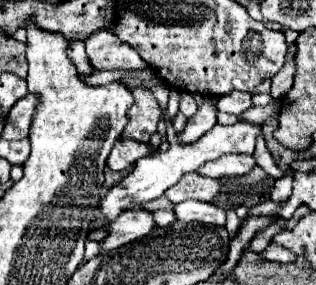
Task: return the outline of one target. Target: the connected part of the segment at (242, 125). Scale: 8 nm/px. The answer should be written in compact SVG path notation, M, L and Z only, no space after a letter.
M238 120L232 126L222 126L216 124L210 132L206 132L200 140L192 142L192 144L182 144L182 142L174 142L170 144L168 152L158 152L154 156L146 156L140 158L134 164L134 170L122 178L118 184L114 184L106 196L100 202L100 216L104 220L104 226L112 224L124 210L132 208L132 206L140 206L146 204L154 198L160 198L170 186L174 186L184 174L196 172L200 166L204 166L210 160L218 160L224 154L252 154L254 146L256 146L256 138L260 134L262 126L254 124L254 122L246 122L246 120Z

